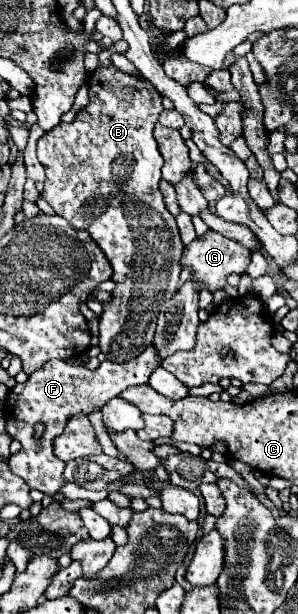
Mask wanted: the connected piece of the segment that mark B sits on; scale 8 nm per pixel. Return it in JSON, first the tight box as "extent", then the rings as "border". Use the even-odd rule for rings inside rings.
{"extent":[37,62,183,364],"border":[[[113,62],[99,64],[87,76],[87,84],[89,104],[77,112],[71,124],[59,124],[45,132],[37,142],[37,156],[47,174],[41,196],[55,214],[63,216],[73,228],[89,232],[113,266],[113,280],[117,282],[113,290],[115,300],[103,304],[103,314],[99,318],[99,348],[107,360],[123,364],[151,346],[159,310],[177,292],[183,244],[175,218],[167,212],[159,192],[163,156],[153,138],[153,126],[163,112],[163,96],[147,78],[125,74]]]}

